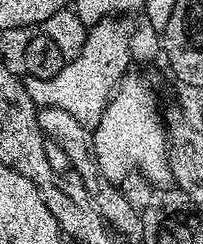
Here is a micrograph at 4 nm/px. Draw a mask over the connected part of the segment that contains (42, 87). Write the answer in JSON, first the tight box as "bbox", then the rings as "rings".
{"bbox":[24,16,134,127],"rings":[[[114,16],[99,20],[88,27],[85,39],[77,50],[77,55],[66,61],[65,67],[54,78],[31,78],[24,79],[27,88],[27,96],[38,108],[50,106],[61,108],[70,116],[75,116],[79,124],[94,127],[99,124],[103,112],[107,108],[109,98],[116,90],[122,78],[131,70],[129,56],[129,41],[133,35],[134,23],[125,16]]]}

